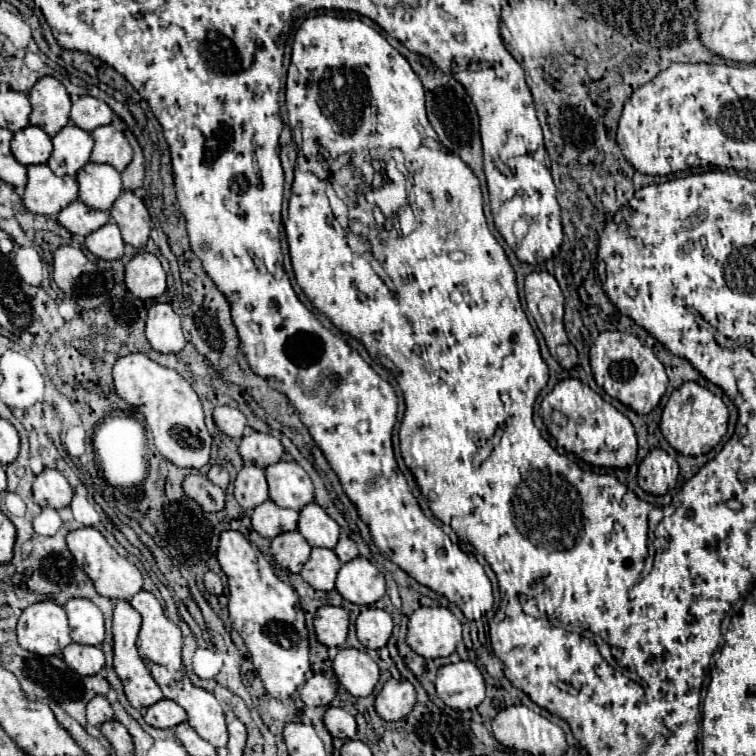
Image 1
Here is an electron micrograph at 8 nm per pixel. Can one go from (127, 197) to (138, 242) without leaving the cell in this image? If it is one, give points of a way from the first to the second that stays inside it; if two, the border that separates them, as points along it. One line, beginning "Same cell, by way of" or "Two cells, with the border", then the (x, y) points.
Same cell, by way of (131, 225)

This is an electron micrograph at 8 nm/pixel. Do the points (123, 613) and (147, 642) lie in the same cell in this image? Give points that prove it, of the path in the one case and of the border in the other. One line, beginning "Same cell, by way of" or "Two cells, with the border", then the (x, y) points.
Two cells, with the border (130, 601), (130, 604), (142, 616), (142, 627), (140, 628), (137, 641), (138, 652), (144, 664), (146, 664), (146, 668), (150, 670)

